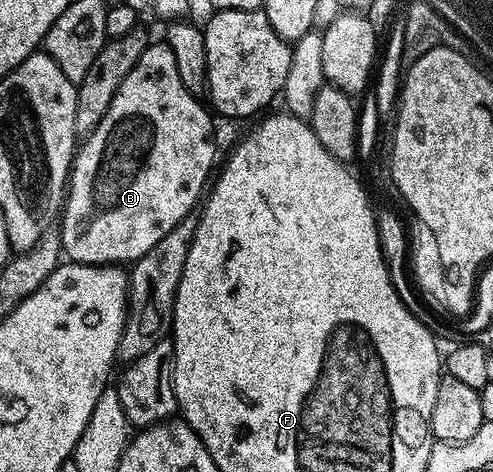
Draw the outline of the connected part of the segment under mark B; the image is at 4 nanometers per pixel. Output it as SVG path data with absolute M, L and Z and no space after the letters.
M166 43L148 44L147 50L141 55L141 59L135 64L133 71L129 71L129 75L121 83L117 95L113 95L113 103L109 103L109 111L105 113L105 119L82 142L73 162L73 168L69 174L69 192L65 208L61 214L61 229L63 225L61 249L66 256L67 253L71 256L68 258L72 262L81 265L117 265L123 267L128 263L140 261L149 251L153 251L153 247L157 247L157 243L161 243L161 239L165 239L165 235L169 235L169 231L173 231L173 227L177 227L177 223L192 216L194 209L191 208L198 203L202 193L204 196L209 185L209 178L216 168L215 129L211 126L212 114L209 112L208 106L204 102L203 106L199 100L200 98L196 94L191 93L185 87L185 83L181 83L181 75L177 75L177 59L173 57L171 48Z

